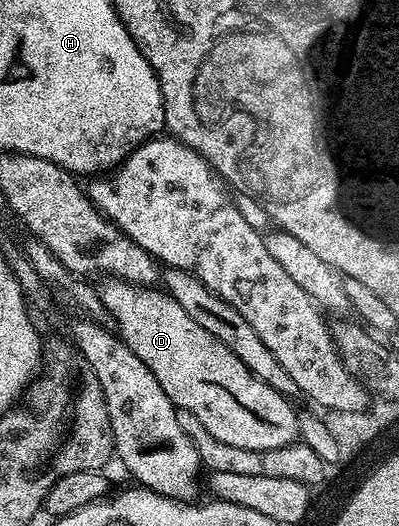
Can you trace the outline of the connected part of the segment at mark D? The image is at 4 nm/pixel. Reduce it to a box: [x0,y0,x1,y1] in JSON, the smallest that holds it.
[100,279,299,451]

